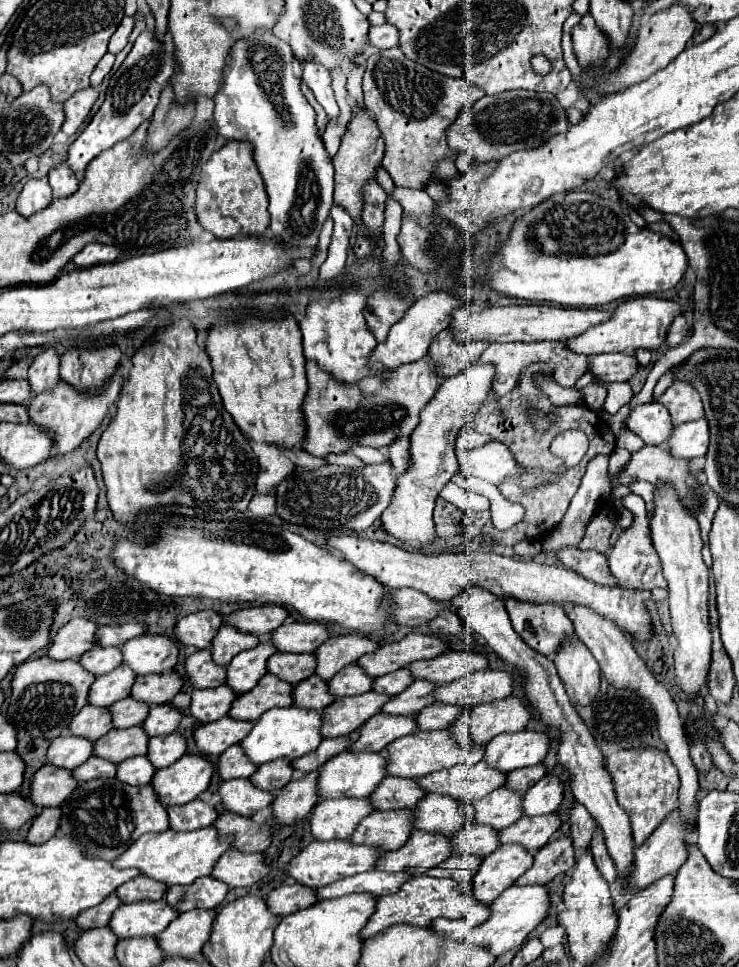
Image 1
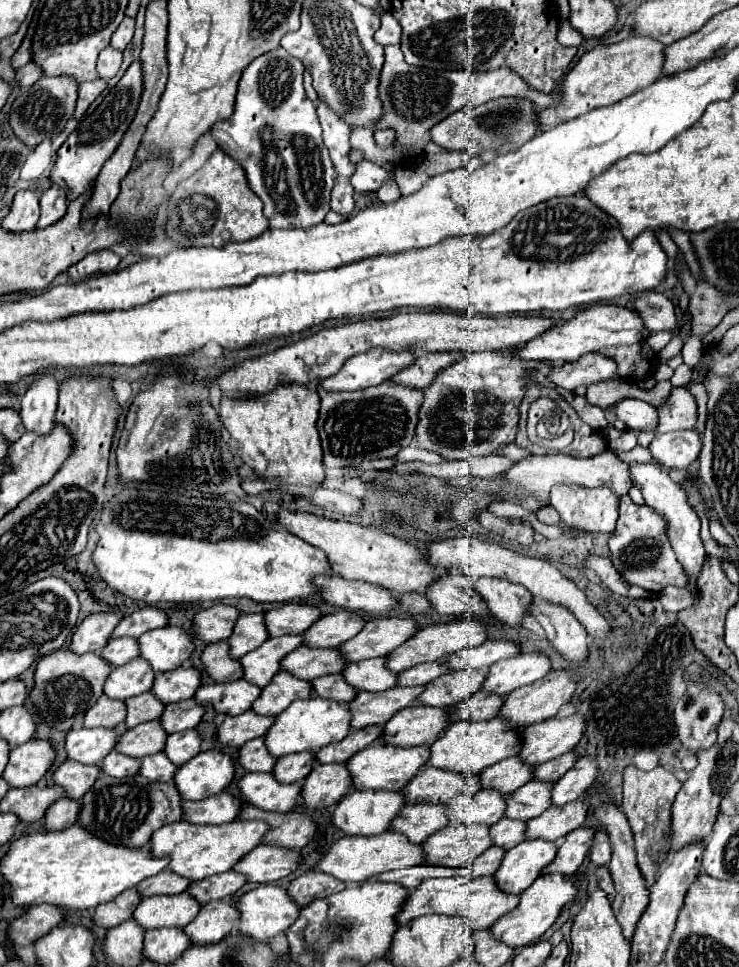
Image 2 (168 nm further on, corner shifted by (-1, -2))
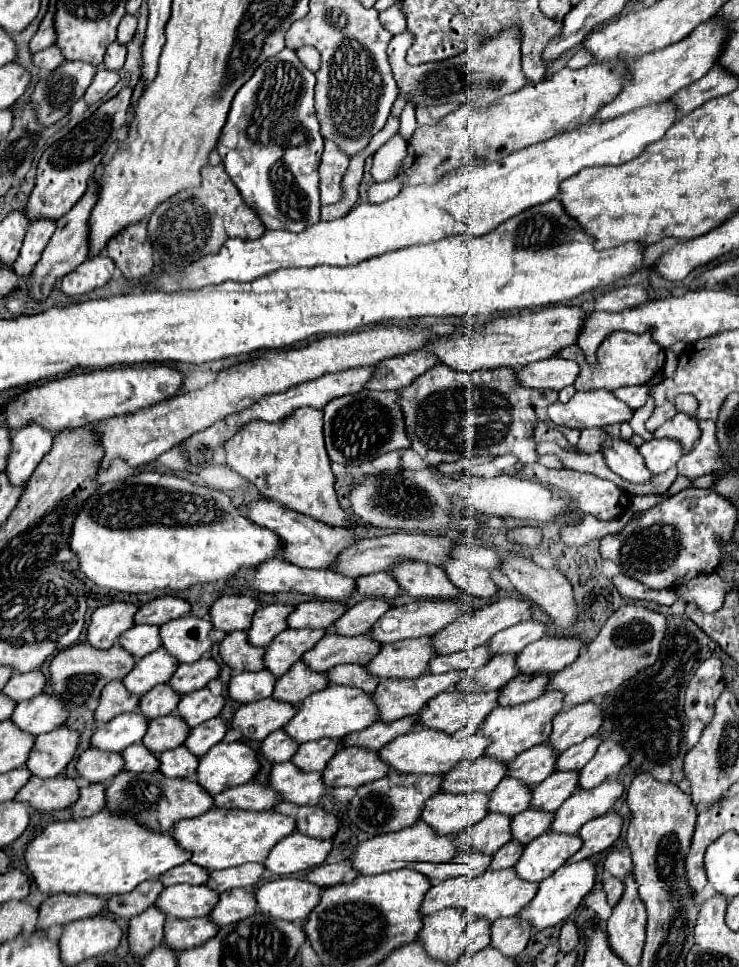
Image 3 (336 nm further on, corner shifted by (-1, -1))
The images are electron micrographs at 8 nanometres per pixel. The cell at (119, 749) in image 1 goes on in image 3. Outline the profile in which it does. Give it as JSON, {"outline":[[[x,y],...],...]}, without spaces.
{"outline":[[[170,714],[170,716],[150,720],[148,732],[142,742],[154,754],[162,754],[164,750],[172,750],[172,748],[178,748],[180,744],[184,744],[186,734],[190,734],[190,726],[186,726],[186,722],[182,722],[182,718],[178,718],[178,714]]]}

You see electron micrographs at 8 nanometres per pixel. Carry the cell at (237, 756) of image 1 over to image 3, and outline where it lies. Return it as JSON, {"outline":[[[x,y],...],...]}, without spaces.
{"outline":[[[278,730],[274,734],[270,734],[262,744],[260,750],[262,754],[270,760],[270,762],[286,762],[292,760],[292,756],[298,750],[298,742],[294,742],[284,730]]]}

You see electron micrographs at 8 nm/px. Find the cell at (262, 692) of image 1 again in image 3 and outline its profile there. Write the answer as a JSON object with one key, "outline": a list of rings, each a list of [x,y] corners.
{"outline":[[[300,660],[290,668],[290,672],[286,672],[284,676],[278,678],[278,684],[274,686],[272,698],[280,700],[280,702],[300,704],[304,698],[326,688],[328,684],[330,684],[328,674],[314,672]]]}

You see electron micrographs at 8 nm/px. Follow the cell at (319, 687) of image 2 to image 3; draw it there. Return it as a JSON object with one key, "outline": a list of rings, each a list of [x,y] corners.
{"outline":[[[342,664],[336,666],[328,672],[330,682],[332,684],[344,684],[344,686],[358,686],[364,692],[374,692],[376,684],[380,682],[380,678],[374,678],[374,674],[370,674],[366,670],[366,666],[360,664]]]}

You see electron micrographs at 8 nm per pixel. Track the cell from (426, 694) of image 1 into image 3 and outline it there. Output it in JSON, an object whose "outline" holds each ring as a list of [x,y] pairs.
{"outline":[[[502,654],[494,656],[482,670],[476,670],[472,678],[464,678],[458,682],[456,690],[462,692],[492,692],[500,690],[500,686],[506,686],[510,678],[518,676],[518,664],[514,654]]]}

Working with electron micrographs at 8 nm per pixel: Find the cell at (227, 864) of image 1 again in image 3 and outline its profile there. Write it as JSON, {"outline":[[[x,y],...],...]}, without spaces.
{"outline":[[[292,832],[270,850],[264,866],[276,876],[298,874],[324,864],[330,850],[332,840],[318,840],[302,832]]]}

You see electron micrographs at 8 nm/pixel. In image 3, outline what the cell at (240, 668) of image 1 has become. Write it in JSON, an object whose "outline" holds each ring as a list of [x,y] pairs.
{"outline":[[[288,628],[280,632],[266,648],[266,654],[264,654],[266,668],[272,670],[272,674],[276,676],[286,674],[292,668],[292,664],[302,658],[304,652],[308,652],[320,642],[322,636],[324,636],[324,630],[312,630],[312,628],[302,628],[302,630]]]}

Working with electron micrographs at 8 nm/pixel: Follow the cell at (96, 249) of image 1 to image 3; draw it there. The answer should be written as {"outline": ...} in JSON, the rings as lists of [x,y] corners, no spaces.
{"outline":[[[98,254],[82,262],[76,270],[72,270],[62,280],[60,288],[68,298],[76,298],[90,290],[102,288],[104,284],[108,284],[112,274],[114,274],[114,262],[106,254]]]}

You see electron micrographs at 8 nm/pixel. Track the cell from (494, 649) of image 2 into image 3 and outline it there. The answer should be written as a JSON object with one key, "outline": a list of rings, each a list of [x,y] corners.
{"outline":[[[526,620],[520,622],[512,628],[506,628],[502,632],[498,632],[490,642],[488,648],[492,650],[492,654],[518,654],[522,652],[528,644],[540,640],[546,634],[546,624],[538,622],[538,620]]]}

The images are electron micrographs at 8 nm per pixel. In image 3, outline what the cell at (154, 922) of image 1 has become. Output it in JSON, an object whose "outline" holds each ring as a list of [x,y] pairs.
{"outline":[[[206,884],[200,886],[170,886],[164,888],[156,906],[176,918],[202,918],[208,916],[210,910],[218,902],[218,892],[210,890]]]}

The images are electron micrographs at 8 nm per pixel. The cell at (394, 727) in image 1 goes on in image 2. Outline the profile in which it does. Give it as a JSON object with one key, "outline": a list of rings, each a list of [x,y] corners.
{"outline":[[[406,707],[394,715],[382,731],[382,743],[392,747],[416,747],[432,743],[448,727],[446,709]]]}

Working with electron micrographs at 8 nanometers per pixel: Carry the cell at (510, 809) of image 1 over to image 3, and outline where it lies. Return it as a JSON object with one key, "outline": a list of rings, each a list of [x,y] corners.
{"outline":[[[554,772],[544,782],[536,784],[532,790],[532,804],[534,810],[548,810],[556,812],[566,798],[570,798],[578,790],[578,774],[572,772]]]}

